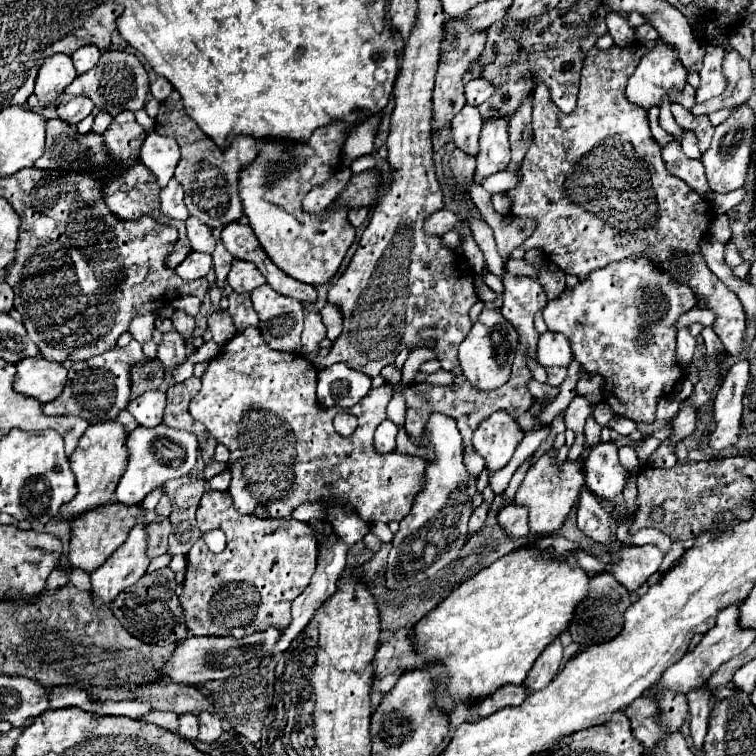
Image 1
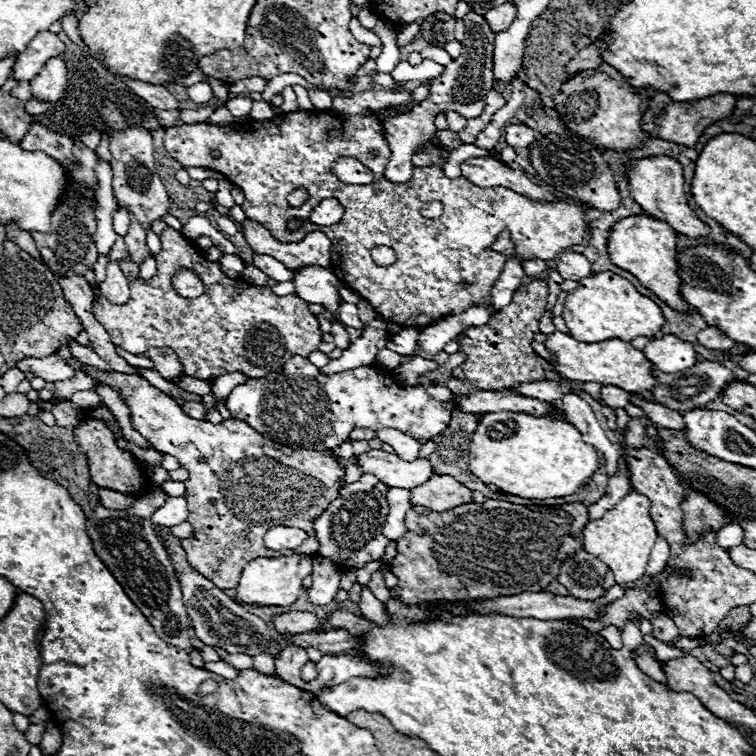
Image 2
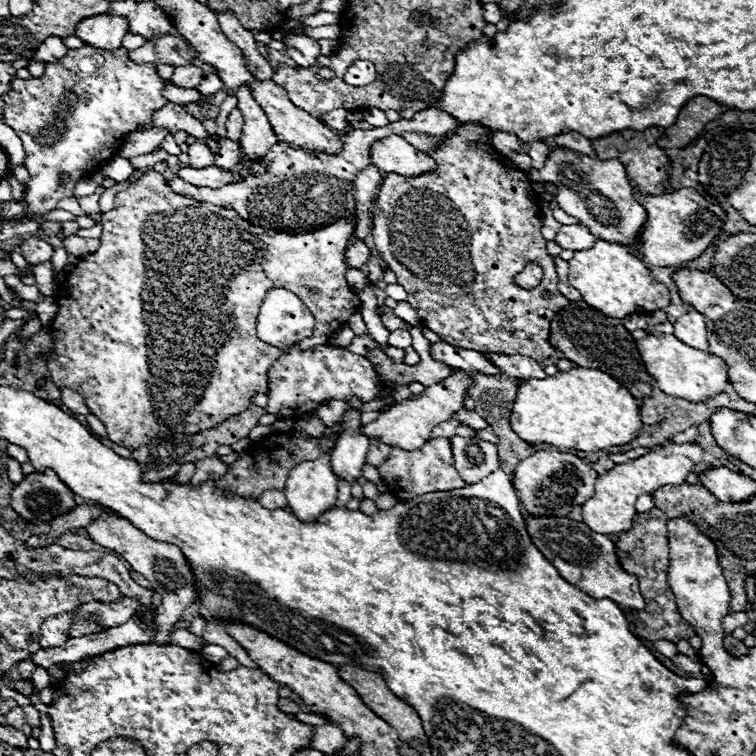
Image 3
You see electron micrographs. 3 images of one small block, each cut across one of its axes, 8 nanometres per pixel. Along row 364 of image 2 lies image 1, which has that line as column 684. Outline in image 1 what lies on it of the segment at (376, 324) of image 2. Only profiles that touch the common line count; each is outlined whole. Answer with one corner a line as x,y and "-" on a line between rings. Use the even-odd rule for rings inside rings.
688,328
678,330
678,346
676,346
676,358
680,360
682,368
688,368
692,364
692,356
694,356
694,348
696,348
696,338
690,334

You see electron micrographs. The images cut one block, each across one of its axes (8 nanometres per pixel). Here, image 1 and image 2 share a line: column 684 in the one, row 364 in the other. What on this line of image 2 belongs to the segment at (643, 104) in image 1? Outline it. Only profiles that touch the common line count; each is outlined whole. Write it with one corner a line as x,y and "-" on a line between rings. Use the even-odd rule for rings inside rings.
76,358
68,362
74,370
82,368
86,370
94,380
104,380
106,384
114,386
132,412
132,426
160,452
170,454
178,458
180,466
188,470
190,478
186,484
186,504
188,504
188,522
192,524
196,532
196,540
182,540
182,548
186,550
188,562
192,568
196,568
202,576
210,578
218,588
234,588
240,580
242,570
252,562
254,558
274,558
276,552
264,546
264,534
272,526
292,526
300,528
308,534
308,540
304,540
298,548
292,552
296,554
308,554
314,556
318,552
318,540
314,536
314,518
322,516
326,506
336,498
340,490
340,480
344,478
344,468
340,468
340,462
332,458
326,452
316,450
294,450
288,446
280,446
272,440
266,440
262,434
258,434
252,426
248,426
244,420
224,420
220,424
204,422
188,418
182,408
164,392
154,388
148,380
144,380
138,374
106,374
94,368
84,366

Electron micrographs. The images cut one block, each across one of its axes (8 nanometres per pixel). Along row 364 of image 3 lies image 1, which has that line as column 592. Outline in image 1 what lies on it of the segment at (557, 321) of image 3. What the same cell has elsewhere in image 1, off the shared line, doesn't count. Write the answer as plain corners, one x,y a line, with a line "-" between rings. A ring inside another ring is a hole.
598,574
590,580
590,596
578,606
576,616
568,628
572,640
582,646
598,644
598,642
608,642
610,638
616,638
622,632
622,618
626,608
632,604
630,592
610,574

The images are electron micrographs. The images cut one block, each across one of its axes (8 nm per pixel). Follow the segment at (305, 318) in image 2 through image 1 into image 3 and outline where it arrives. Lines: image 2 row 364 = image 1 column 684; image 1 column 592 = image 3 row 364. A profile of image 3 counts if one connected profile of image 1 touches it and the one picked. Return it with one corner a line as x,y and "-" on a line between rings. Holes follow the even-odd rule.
144,170
144,172
146,172
146,176
142,180
138,180
136,184
126,188
124,192
118,192
116,200
114,200
114,208
110,212
102,214
104,228
102,228
102,236
100,236
100,248
92,254
86,254
86,258
82,256
80,262
76,264
76,268
66,274
66,280
62,284
64,294
56,294
58,312
50,324
52,332
56,332
56,334
52,334
54,358
48,364
52,382
58,388
66,386
66,388
78,392
84,398
90,412
106,426
108,438
116,444
122,444
124,448
128,448
132,452
138,450
138,446
146,446
152,438
164,438
168,434
190,436
190,434
198,434
202,430
210,430
216,424
230,418
232,414
246,410
252,404
254,392
266,392
266,388
268,388
266,372
272,366
272,362
278,360
278,348
264,344
256,336
256,316
258,316
262,300
266,298
266,292
270,288
292,290
312,310
314,320
318,324
316,324
314,336
306,340
304,348
316,346
316,344
328,344
330,336
360,308
360,298
358,298
358,294
354,294
350,290
346,276
344,276
348,270
344,252
346,252
350,240
354,238
354,230
356,230
356,216
354,214
350,218
342,218
342,220
330,224
332,228
326,226
326,228
320,228
314,232
304,232
304,234
272,232
262,226
254,226
254,224
246,222
234,210
220,208
220,206
214,206
208,202
196,202
196,200
182,198
182,196
170,192
162,174
158,174
154,170

